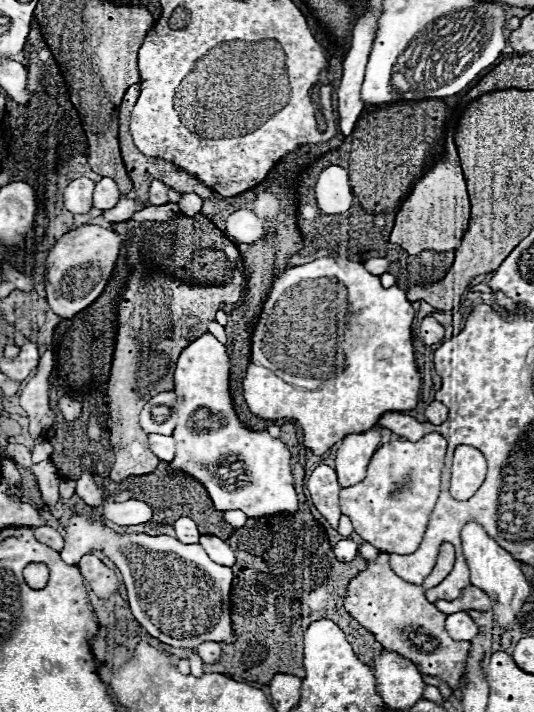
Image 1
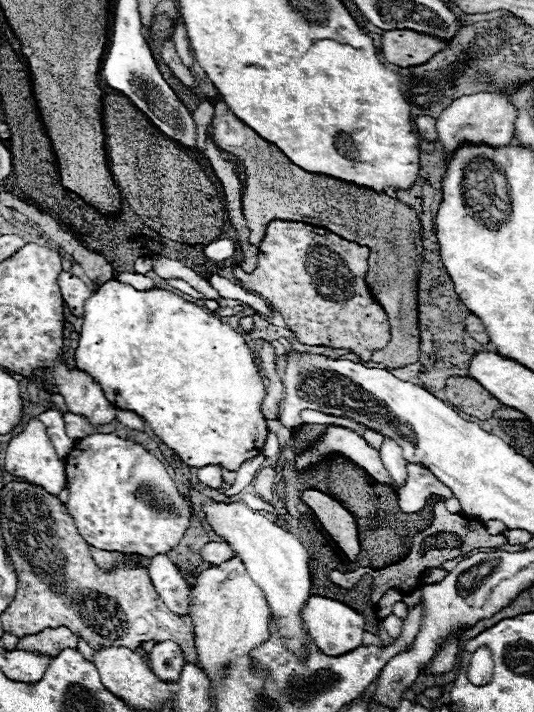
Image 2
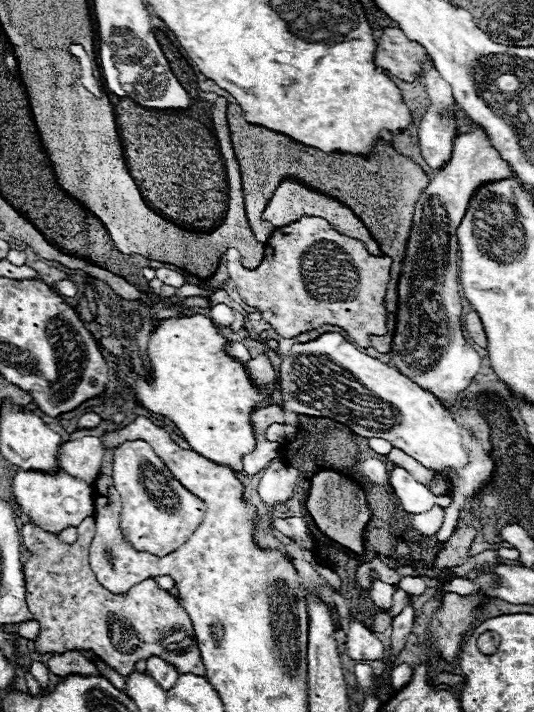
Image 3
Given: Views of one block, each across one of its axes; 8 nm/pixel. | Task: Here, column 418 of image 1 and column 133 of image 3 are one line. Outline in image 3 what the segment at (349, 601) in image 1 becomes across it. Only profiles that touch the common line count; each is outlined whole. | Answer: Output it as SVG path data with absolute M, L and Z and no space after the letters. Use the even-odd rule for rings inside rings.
M90 516L78 526L78 542L68 546L62 544L56 534L50 534L42 528L38 528L32 522L24 522L22 528L22 540L24 546L32 552L28 562L24 564L24 576L26 576L26 598L28 598L28 608L32 612L32 618L40 622L40 636L34 640L36 650L40 652L66 652L66 650L92 650L96 656L100 656L110 668L114 668L118 674L128 676L134 670L134 664L138 660L148 660L150 656L158 656L172 664L180 674L198 674L204 676L206 668L194 638L194 628L192 622L178 602L178 598L170 596L166 590L160 590L154 578L148 578L140 584L134 584L130 588L130 594L120 596L108 592L94 576L88 560L88 550L90 550L90 536L96 534L96 524L94 518Z

